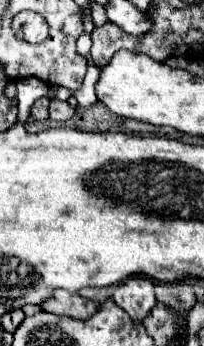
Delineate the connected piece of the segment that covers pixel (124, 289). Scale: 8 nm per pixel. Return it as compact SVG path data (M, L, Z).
M132 276L126 282L116 286L112 298L122 310L128 312L128 316L134 322L142 322L146 314L152 310L152 306L156 304L154 280L146 276Z

